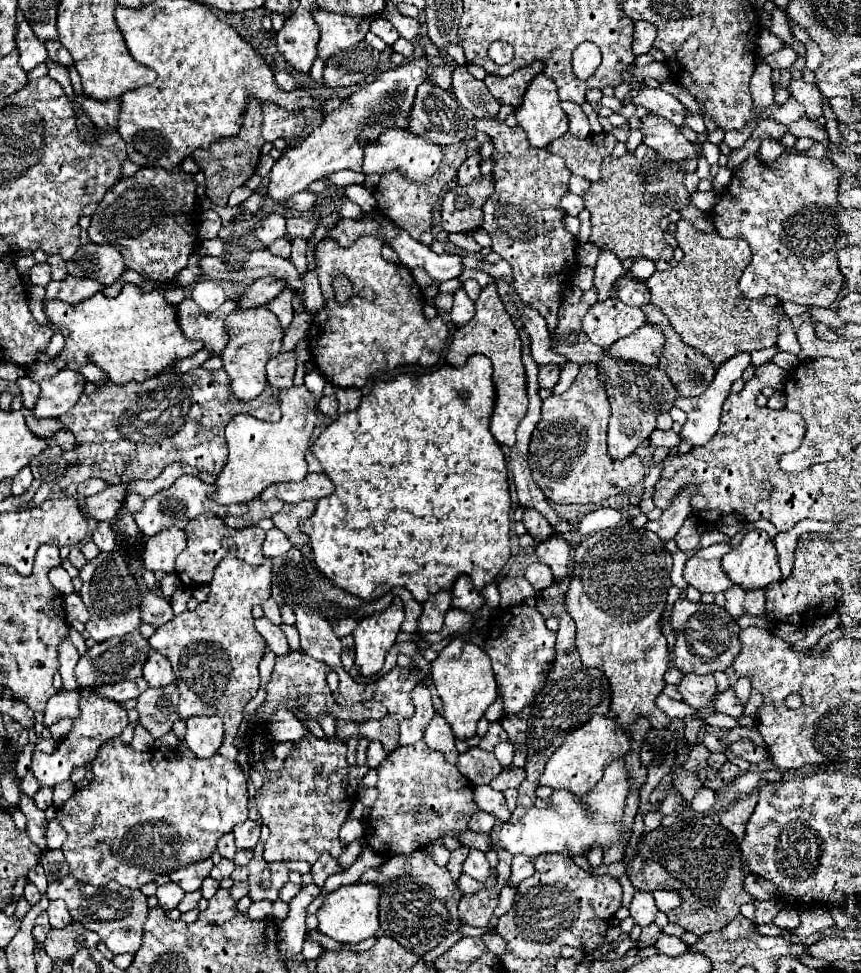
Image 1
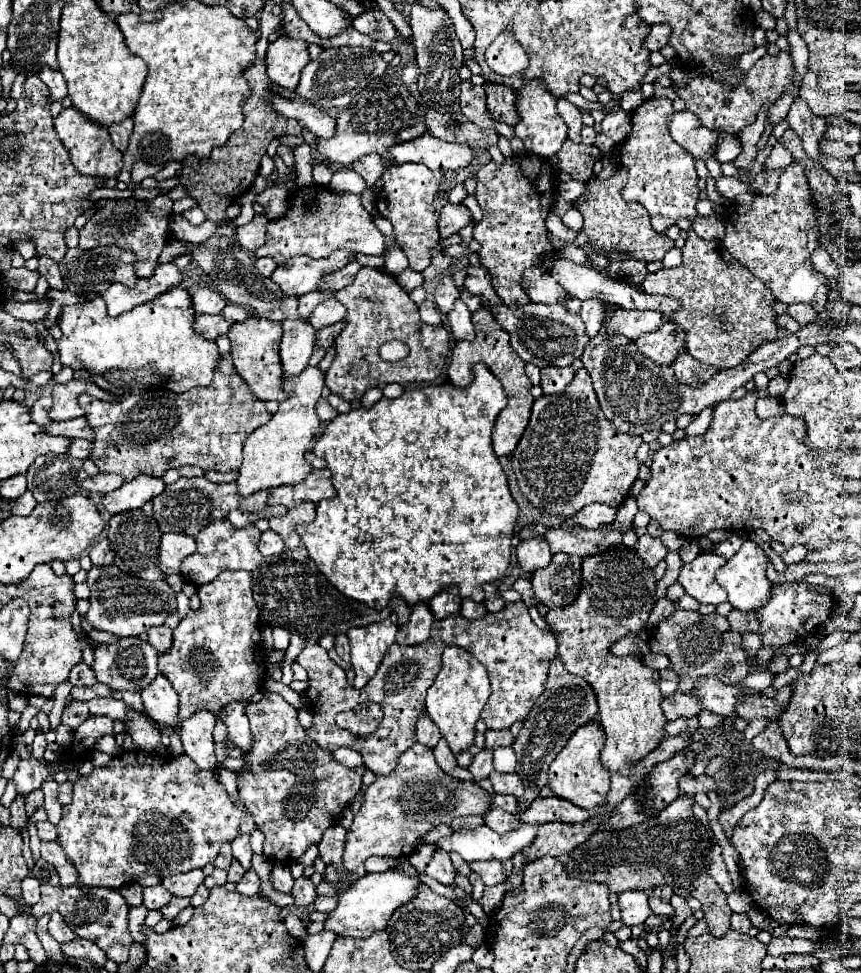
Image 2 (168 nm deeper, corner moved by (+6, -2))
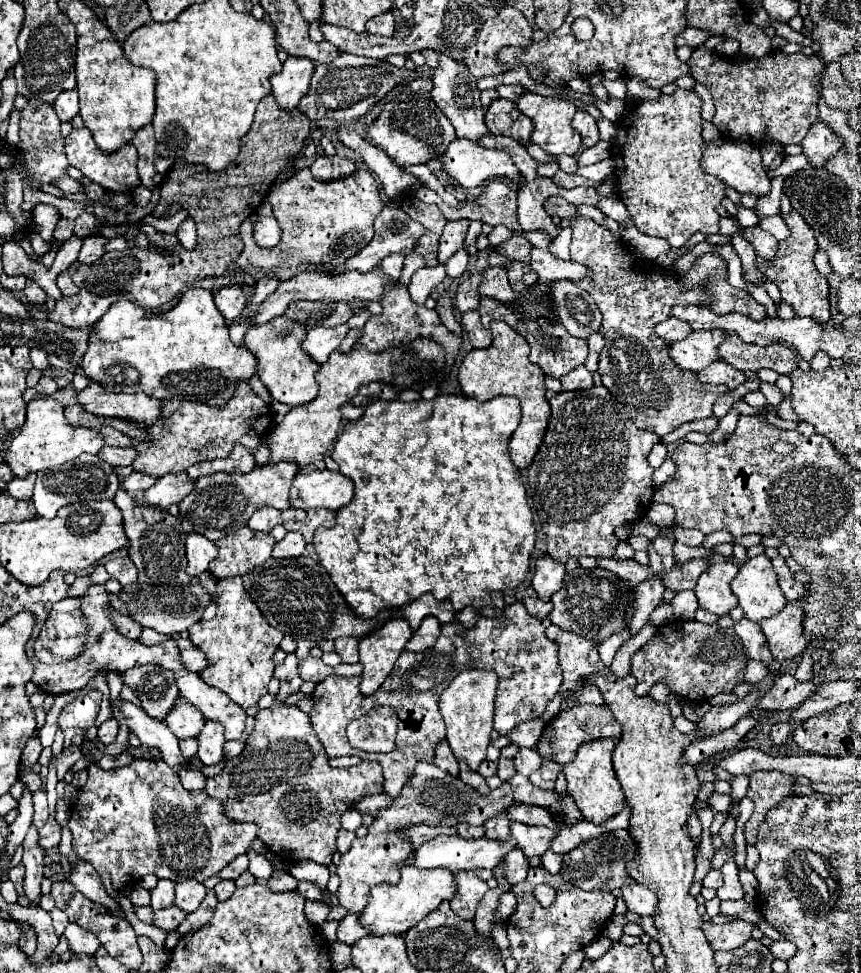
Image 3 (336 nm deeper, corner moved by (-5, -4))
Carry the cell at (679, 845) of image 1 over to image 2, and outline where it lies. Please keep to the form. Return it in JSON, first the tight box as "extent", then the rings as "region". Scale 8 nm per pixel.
{"extent":[563,795,731,935],"region":[[[681,795],[677,801],[665,807],[659,817],[651,817],[651,821],[643,821],[627,829],[593,833],[583,845],[575,847],[569,853],[569,861],[563,863],[567,875],[581,881],[605,883],[613,893],[621,893],[627,889],[649,891],[663,885],[683,887],[691,893],[691,897],[701,901],[703,917],[709,925],[711,935],[725,935],[729,931],[731,909],[725,901],[727,895],[707,875],[707,853],[711,841],[705,833],[703,823],[693,815],[691,805],[693,799]]]}

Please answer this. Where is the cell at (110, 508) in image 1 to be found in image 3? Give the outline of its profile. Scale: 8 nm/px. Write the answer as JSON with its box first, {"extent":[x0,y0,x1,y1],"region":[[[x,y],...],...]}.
{"extent":[144,473,194,509],"region":[[[186,473],[162,475],[154,487],[144,491],[144,503],[150,503],[158,509],[168,509],[170,505],[178,505],[194,487],[194,481]]]}

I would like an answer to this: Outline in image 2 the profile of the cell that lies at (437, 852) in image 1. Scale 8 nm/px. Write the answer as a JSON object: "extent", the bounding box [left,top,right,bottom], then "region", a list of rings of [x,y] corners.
{"extent":[425,853,457,887],"region":[[[435,853],[427,865],[427,871],[425,871],[429,877],[437,879],[439,883],[443,885],[449,885],[449,887],[457,887],[455,879],[457,879],[457,871],[449,859],[449,853]]]}

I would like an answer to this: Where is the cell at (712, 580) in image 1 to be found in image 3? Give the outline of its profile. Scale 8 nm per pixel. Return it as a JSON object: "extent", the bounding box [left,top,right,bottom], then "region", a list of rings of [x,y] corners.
{"extent":[694,561,738,615],"region":[[[732,561],[710,565],[700,575],[698,585],[694,589],[700,607],[714,615],[724,615],[732,607],[736,607],[738,599],[730,591],[730,581],[738,575],[738,571],[738,565]]]}

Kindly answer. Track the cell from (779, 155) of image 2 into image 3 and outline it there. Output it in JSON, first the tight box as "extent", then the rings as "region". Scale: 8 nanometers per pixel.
{"extent":[754,177,784,217],"region":[[[772,177],[770,183],[772,183],[770,193],[764,195],[762,199],[758,199],[758,203],[756,203],[756,207],[754,207],[754,211],[758,213],[758,217],[780,213],[780,195],[782,195],[784,177]]]}

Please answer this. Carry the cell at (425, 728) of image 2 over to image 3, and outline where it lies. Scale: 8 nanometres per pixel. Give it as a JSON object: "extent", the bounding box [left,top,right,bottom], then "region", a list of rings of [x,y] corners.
{"extent":[434,739,458,775],"region":[[[446,739],[438,741],[438,749],[434,749],[434,763],[444,771],[448,771],[450,775],[458,775],[458,761]]]}

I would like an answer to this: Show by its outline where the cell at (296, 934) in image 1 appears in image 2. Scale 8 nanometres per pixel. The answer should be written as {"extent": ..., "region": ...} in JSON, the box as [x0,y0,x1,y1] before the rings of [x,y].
{"extent":[291,877,317,907],"region":[[[299,877],[299,879],[295,881],[295,887],[293,887],[291,895],[295,897],[295,905],[297,905],[297,907],[309,905],[309,903],[313,903],[315,897],[317,897],[315,885],[311,883],[309,877]]]}

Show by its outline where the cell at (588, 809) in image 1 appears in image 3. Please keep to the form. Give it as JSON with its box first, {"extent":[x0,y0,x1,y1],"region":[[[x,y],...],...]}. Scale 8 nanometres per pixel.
{"extent":[416,835,514,871],"region":[[[438,835],[430,841],[426,841],[420,849],[416,849],[416,867],[422,869],[432,869],[432,867],[442,867],[448,871],[458,871],[458,869],[492,869],[494,865],[500,863],[500,859],[506,855],[506,851],[512,851],[514,845],[510,841],[496,841],[496,839],[462,839],[460,835]]]}

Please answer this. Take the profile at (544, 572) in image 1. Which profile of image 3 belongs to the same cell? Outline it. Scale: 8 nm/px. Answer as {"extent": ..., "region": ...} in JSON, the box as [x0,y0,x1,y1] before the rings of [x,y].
{"extent":[524,595,552,619],"region":[[[534,595],[534,597],[526,597],[526,599],[524,599],[524,605],[526,605],[528,613],[534,615],[534,617],[538,617],[538,619],[544,619],[544,617],[552,611],[552,603],[550,603],[550,601],[536,599],[536,595]]]}

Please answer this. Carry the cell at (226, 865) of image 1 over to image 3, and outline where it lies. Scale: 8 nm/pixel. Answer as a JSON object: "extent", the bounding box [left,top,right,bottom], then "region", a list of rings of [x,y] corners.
{"extent":[214,879,236,901],"region":[[[224,879],[224,881],[220,881],[220,883],[214,887],[218,901],[226,901],[226,899],[234,893],[234,889],[236,889],[236,885],[234,885],[232,879]]]}

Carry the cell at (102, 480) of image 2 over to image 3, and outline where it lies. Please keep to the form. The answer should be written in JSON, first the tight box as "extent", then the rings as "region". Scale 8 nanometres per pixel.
{"extent":[122,473,156,493],"region":[[[132,473],[128,477],[122,479],[122,487],[128,491],[128,493],[138,493],[138,491],[146,491],[148,487],[152,487],[156,483],[156,477],[148,477],[144,473]]]}

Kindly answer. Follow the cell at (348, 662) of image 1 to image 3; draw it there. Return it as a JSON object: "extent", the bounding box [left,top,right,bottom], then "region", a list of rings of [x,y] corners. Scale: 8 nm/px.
{"extent":[336,637,358,663],"region":[[[340,637],[336,643],[336,653],[340,653],[344,663],[358,663],[358,639]]]}

